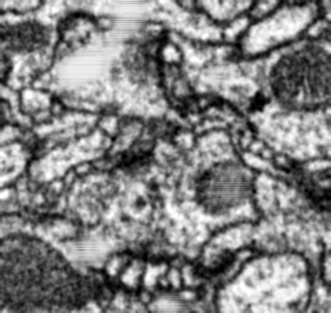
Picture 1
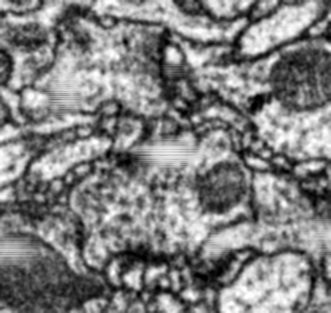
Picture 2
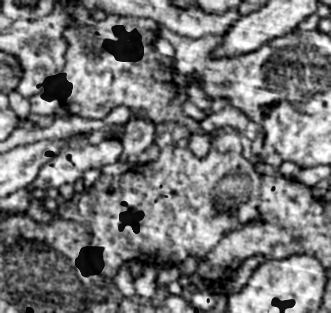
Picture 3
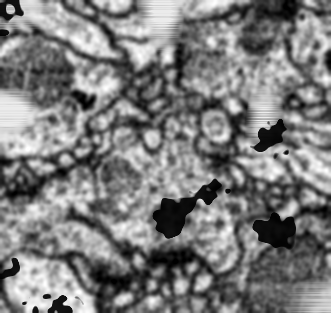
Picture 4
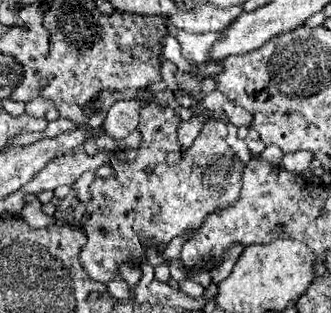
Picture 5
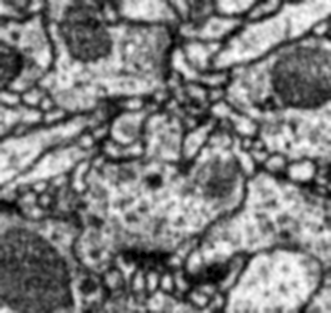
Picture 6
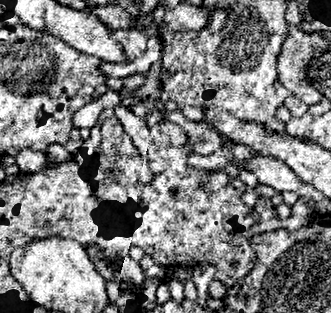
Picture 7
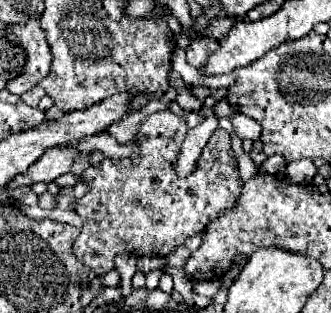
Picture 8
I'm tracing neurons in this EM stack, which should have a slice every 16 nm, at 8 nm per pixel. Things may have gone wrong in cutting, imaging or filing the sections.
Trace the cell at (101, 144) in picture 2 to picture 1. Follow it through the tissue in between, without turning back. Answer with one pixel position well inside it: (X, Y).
(89, 149)

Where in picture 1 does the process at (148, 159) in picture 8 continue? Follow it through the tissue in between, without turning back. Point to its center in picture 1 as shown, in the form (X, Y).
(166, 205)

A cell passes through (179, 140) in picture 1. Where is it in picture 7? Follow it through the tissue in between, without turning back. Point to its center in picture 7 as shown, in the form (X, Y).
(134, 126)

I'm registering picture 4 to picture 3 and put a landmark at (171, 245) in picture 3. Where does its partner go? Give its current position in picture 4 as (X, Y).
(156, 242)

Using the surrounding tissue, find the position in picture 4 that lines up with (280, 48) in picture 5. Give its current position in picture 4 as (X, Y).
(58, 54)

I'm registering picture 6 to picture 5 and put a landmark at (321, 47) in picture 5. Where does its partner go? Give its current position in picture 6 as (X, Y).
(326, 56)

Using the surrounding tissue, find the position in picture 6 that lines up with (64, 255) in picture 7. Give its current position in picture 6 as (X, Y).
(268, 266)

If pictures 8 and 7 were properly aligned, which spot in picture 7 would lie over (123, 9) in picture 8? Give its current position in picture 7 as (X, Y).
(205, 20)

